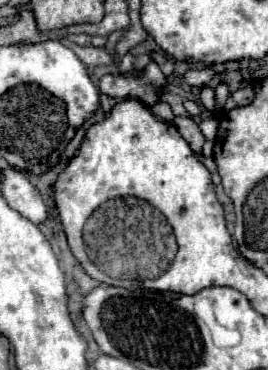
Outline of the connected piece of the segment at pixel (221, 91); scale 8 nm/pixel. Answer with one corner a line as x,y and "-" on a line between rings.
220,81
218,87
216,87
216,109
212,111
212,119
218,119
218,115
224,111
224,101
228,99
228,95
230,95
230,87
228,87
228,83

